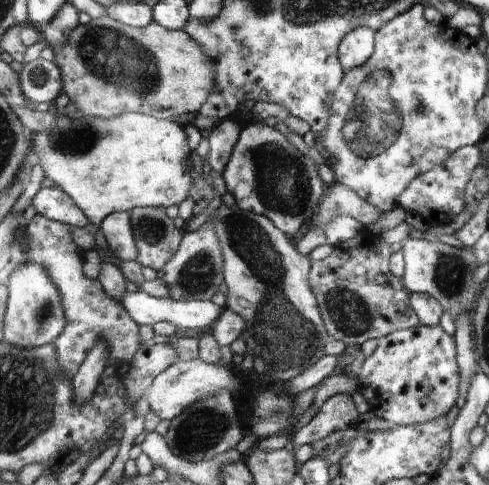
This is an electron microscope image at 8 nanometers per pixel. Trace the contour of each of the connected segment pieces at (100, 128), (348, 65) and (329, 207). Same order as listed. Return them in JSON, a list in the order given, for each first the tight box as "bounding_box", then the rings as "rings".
[{"bounding_box":[31,108,193,227],"rings":[[[60,108],[56,110],[54,126],[48,126],[38,134],[33,133],[31,141],[35,146],[34,161],[42,166],[46,178],[66,192],[94,226],[99,227],[104,218],[113,212],[130,212],[138,207],[166,209],[180,204],[188,198],[192,186],[190,158],[193,154],[188,148],[184,130],[170,118],[158,120],[147,114],[122,114],[110,119],[88,118],[79,111],[75,118],[70,118],[64,108]]]},{"bounding_box":[338,26,375,70],"rings":[[[359,26],[358,30],[352,30],[342,38],[338,46],[339,63],[344,70],[352,70],[362,66],[375,49],[375,30],[367,26]]]},{"bounding_box":[313,182,382,229],"rings":[[[334,182],[330,184],[328,194],[321,199],[320,210],[316,212],[313,227],[322,229],[328,226],[338,214],[351,216],[364,228],[368,224],[374,224],[382,216],[379,207],[369,203],[367,199],[360,198],[359,194],[350,190],[348,186]]]}]

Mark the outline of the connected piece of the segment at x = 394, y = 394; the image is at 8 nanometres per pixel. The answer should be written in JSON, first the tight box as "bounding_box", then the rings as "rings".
{"bounding_box":[357,325,458,426],"rings":[[[440,325],[400,329],[377,339],[376,350],[364,359],[357,390],[364,396],[378,418],[397,426],[434,422],[456,405],[458,398],[458,364],[454,336],[446,334]]]}

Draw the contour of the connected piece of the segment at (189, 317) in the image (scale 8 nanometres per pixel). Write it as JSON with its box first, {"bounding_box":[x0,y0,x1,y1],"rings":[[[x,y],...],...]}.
{"bounding_box":[122,289,223,333],"rings":[[[140,289],[127,292],[122,303],[140,328],[166,321],[184,331],[190,329],[202,333],[209,331],[223,311],[211,300],[162,300]]]}

